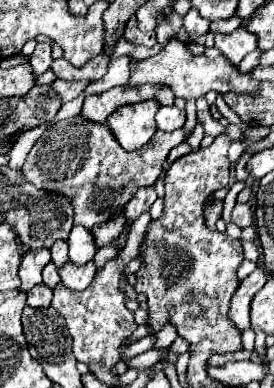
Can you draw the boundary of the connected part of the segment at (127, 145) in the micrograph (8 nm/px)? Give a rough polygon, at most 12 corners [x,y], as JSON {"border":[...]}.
{"border":[[156,99],[124,105],[108,127],[126,151],[156,133]]}

